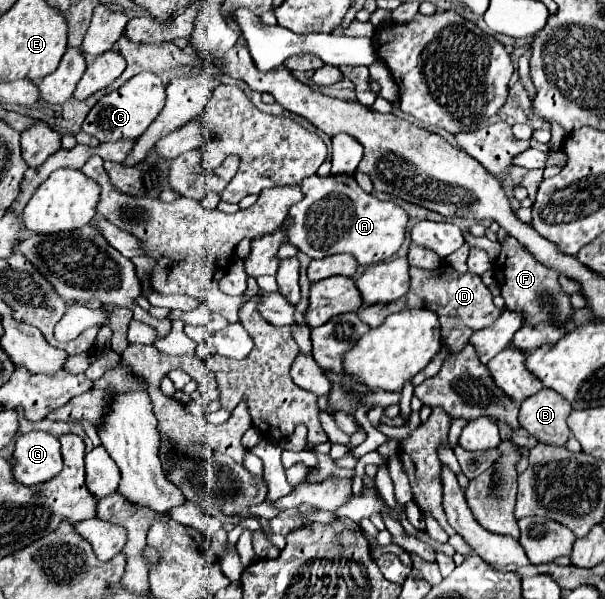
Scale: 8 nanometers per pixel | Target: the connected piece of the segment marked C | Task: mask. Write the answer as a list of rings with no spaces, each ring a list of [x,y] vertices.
[[[150,72],[136,74],[118,90],[106,94],[86,116],[82,122],[82,130],[86,134],[96,136],[100,142],[116,142],[120,138],[138,138],[160,114],[166,98],[164,82]]]

